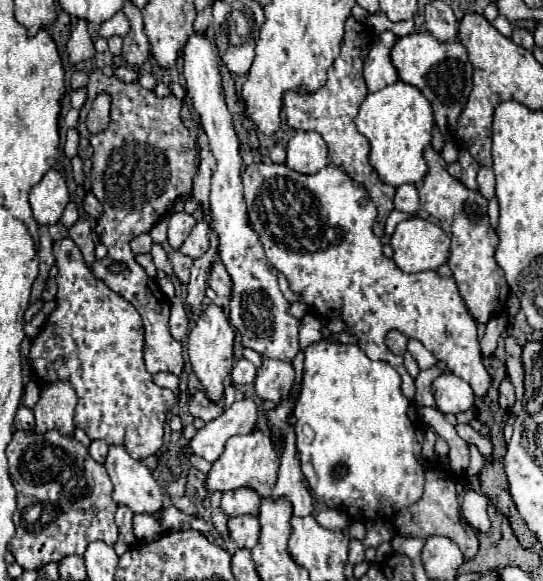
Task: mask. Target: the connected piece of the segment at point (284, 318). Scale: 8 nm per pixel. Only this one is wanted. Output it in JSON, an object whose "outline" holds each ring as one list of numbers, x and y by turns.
{"outline":[[193,33,185,47,183,47,183,77,185,77,185,91,191,97,193,109,201,119,205,135,209,139,209,147,213,157,217,159,217,169,211,181,211,197,209,197,209,211,211,211,211,229,219,237,217,253,223,261,231,281,233,291,229,299,229,319,231,325,241,333,243,347,257,351,267,359,281,359,293,363,295,355,301,351,299,347,299,325,301,321,289,313,289,301,283,297,277,275,273,275,271,265,265,257,263,245,259,235,251,229,247,217,247,205,241,193,241,155,239,155,239,141,231,125,231,115,225,107,221,75,219,75,219,61,213,51,211,41,205,35]]}

